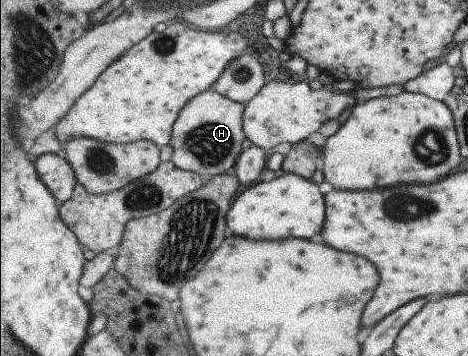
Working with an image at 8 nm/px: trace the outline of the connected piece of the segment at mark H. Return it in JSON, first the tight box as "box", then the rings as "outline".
{"box":[171,89,248,178],"outline":[[[211,89],[194,98],[183,109],[175,125],[172,146],[175,150],[171,160],[186,171],[195,171],[213,178],[229,172],[246,150],[243,148],[248,136],[245,126],[247,105],[238,103]]]}

